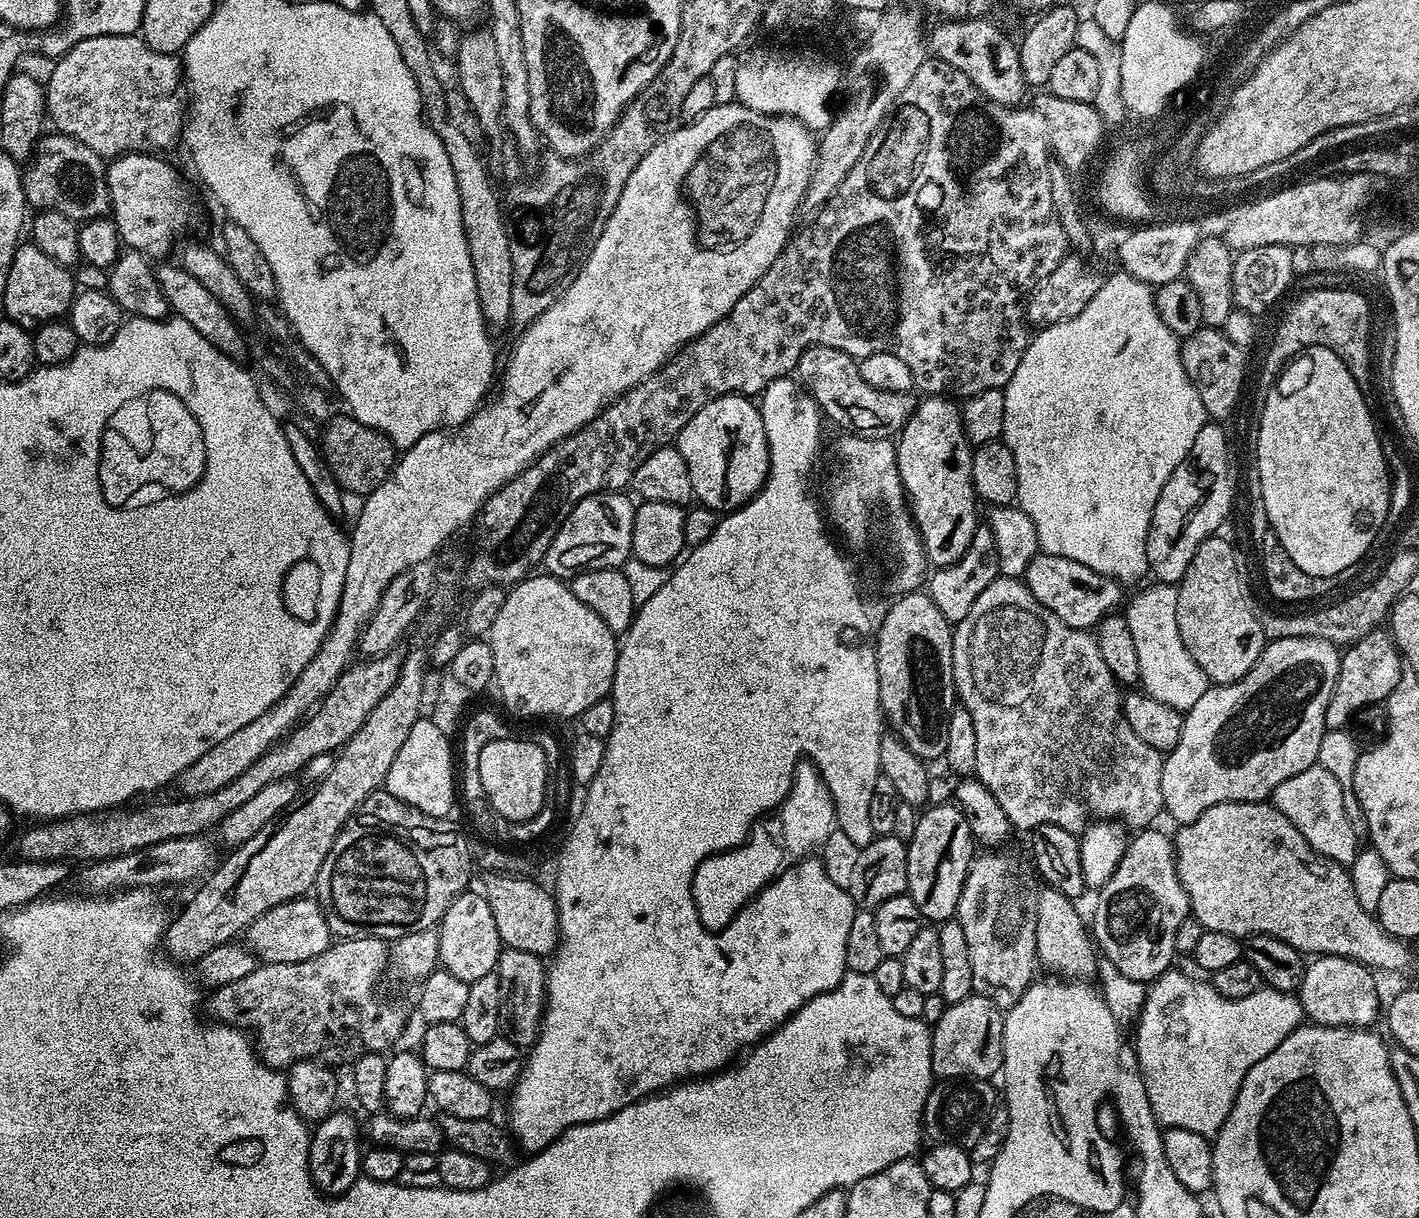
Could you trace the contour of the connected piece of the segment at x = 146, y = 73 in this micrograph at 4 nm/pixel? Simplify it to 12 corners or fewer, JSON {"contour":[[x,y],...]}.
{"contour":[[95,36],[55,61],[47,115],[99,156],[181,139],[184,65]]}

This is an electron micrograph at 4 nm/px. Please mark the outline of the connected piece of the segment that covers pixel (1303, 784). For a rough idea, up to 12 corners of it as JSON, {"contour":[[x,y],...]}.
{"contour":[[1312,765],[1272,796],[1314,850],[1345,866],[1360,851],[1328,770]]}

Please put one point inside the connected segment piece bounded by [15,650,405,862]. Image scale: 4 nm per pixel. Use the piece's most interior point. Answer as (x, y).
(340, 714)

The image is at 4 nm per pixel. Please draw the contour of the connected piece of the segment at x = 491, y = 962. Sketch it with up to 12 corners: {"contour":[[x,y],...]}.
{"contour":[[456,896],[438,925],[440,964],[468,985],[502,951],[488,899]]}

